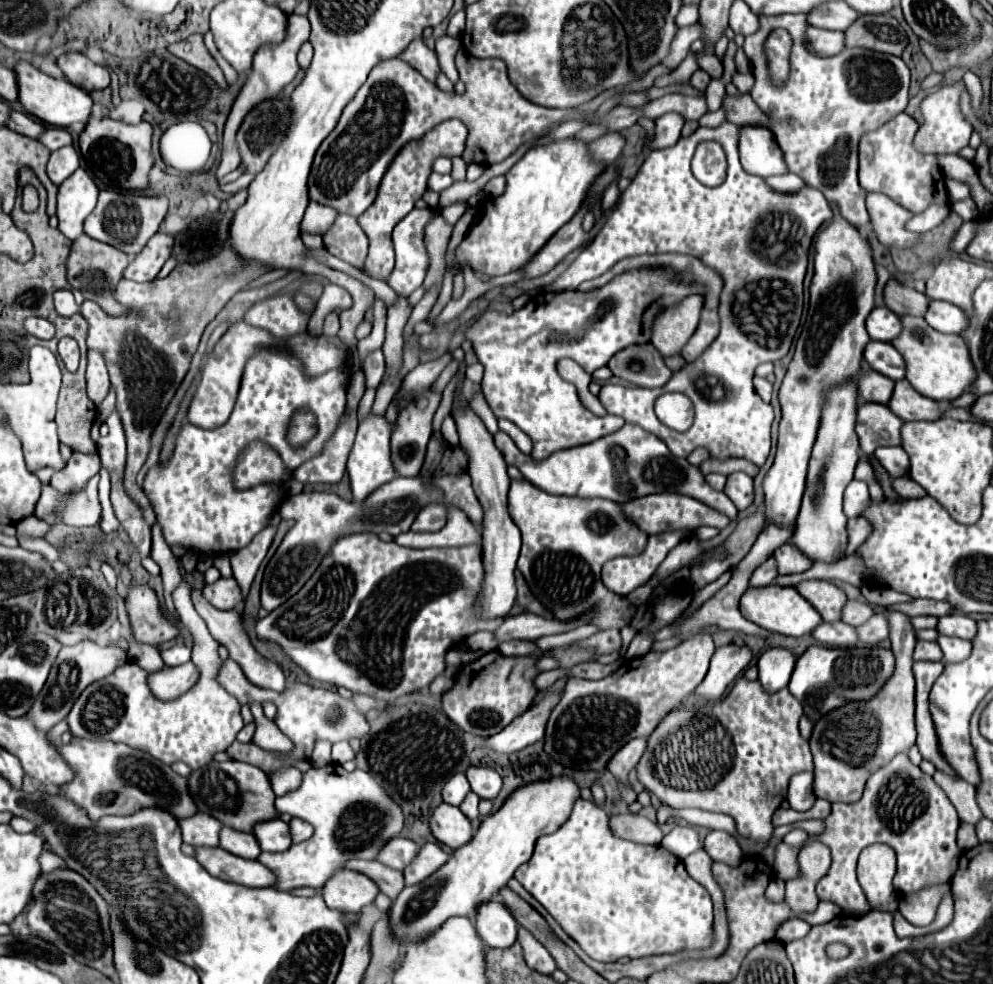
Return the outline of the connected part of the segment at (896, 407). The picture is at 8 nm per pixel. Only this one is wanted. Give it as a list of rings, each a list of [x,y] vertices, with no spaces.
[[[907,380],[895,382],[895,392],[889,408],[905,422],[909,420],[933,422],[943,416],[943,408],[935,400],[921,396]]]

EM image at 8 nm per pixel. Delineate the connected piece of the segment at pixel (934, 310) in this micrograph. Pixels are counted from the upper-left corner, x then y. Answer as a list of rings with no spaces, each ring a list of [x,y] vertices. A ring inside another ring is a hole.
[[[931,300],[925,320],[929,326],[933,326],[943,334],[961,334],[969,326],[969,318],[959,306],[953,306],[949,302],[937,302],[937,300]]]

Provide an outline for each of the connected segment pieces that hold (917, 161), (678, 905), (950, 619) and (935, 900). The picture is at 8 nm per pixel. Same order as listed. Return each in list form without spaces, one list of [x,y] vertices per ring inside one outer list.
[[[897,114],[893,120],[879,126],[879,130],[863,134],[859,142],[859,182],[867,192],[881,192],[891,200],[899,202],[915,214],[923,212],[931,204],[949,202],[943,174],[937,166],[933,154],[921,154],[913,146],[913,138],[919,124],[903,114]]]
[[[575,800],[571,816],[557,832],[545,834],[537,840],[531,860],[515,872],[519,884],[545,906],[545,910],[591,958],[599,962],[617,962],[621,958],[635,960],[711,948],[715,942],[711,898],[709,892],[687,874],[683,862],[661,846],[643,846],[615,836],[601,840],[599,832],[593,830],[589,836],[587,828],[581,828],[581,824],[577,832],[579,802],[585,800]]]
[[[955,612],[955,614],[939,618],[937,630],[943,636],[957,636],[963,640],[973,640],[977,634],[977,622],[965,614]]]
[[[942,884],[901,896],[899,912],[913,926],[929,926],[935,919],[937,906],[942,898]]]

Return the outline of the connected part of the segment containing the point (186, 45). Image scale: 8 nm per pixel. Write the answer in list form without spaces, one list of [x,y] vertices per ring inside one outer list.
[[[193,34],[193,36],[189,36],[183,42],[171,44],[169,46],[169,52],[175,54],[177,58],[183,58],[187,64],[203,70],[205,74],[209,74],[219,88],[227,88],[227,82],[223,78],[223,72],[219,70],[219,66],[215,64],[215,60],[211,58],[211,54],[207,52],[201,34]]]

